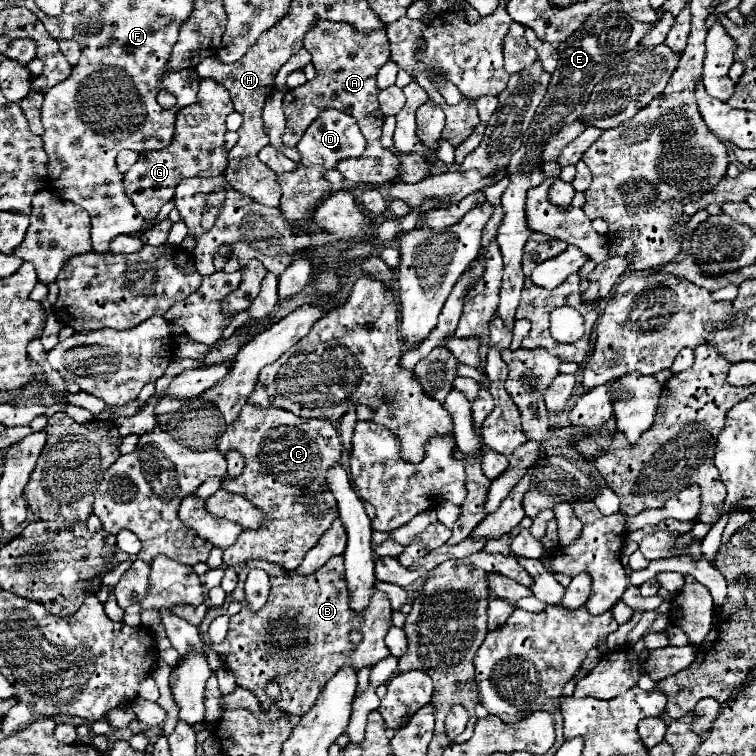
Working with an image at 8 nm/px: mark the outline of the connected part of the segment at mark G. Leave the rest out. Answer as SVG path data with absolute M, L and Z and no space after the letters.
M208 78L202 80L198 98L200 98L198 104L186 106L182 112L178 112L176 134L172 144L160 152L140 154L138 164L134 164L130 172L124 176L126 194L132 198L136 210L144 216L146 222L154 220L160 208L174 198L174 190L182 178L192 178L192 176L210 178L226 172L228 166L228 152L224 148L226 116L234 112L230 94L216 80Z

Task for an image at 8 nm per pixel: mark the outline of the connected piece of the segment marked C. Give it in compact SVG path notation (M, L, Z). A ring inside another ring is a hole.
M246 404L238 418L226 428L218 450L238 450L246 458L242 476L222 482L228 492L240 494L262 510L264 520L256 530L244 530L224 552L224 564L240 566L248 560L268 560L296 570L306 552L338 518L336 498L328 490L326 472L340 462L342 442L332 422L320 418L300 418L282 408L254 408Z

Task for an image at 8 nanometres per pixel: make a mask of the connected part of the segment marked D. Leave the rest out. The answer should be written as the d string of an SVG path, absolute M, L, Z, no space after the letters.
M324 110L322 116L318 116L318 120L314 120L314 124L310 124L310 128L306 130L306 134L302 136L302 140L296 148L302 154L302 162L298 164L296 172L278 176L278 184L282 188L280 210L294 228L306 230L308 216L330 194L330 182L324 180L324 174L330 168L334 168L342 158L362 156L362 152L366 148L366 140L354 118L350 118L348 114L338 112L338 110Z

